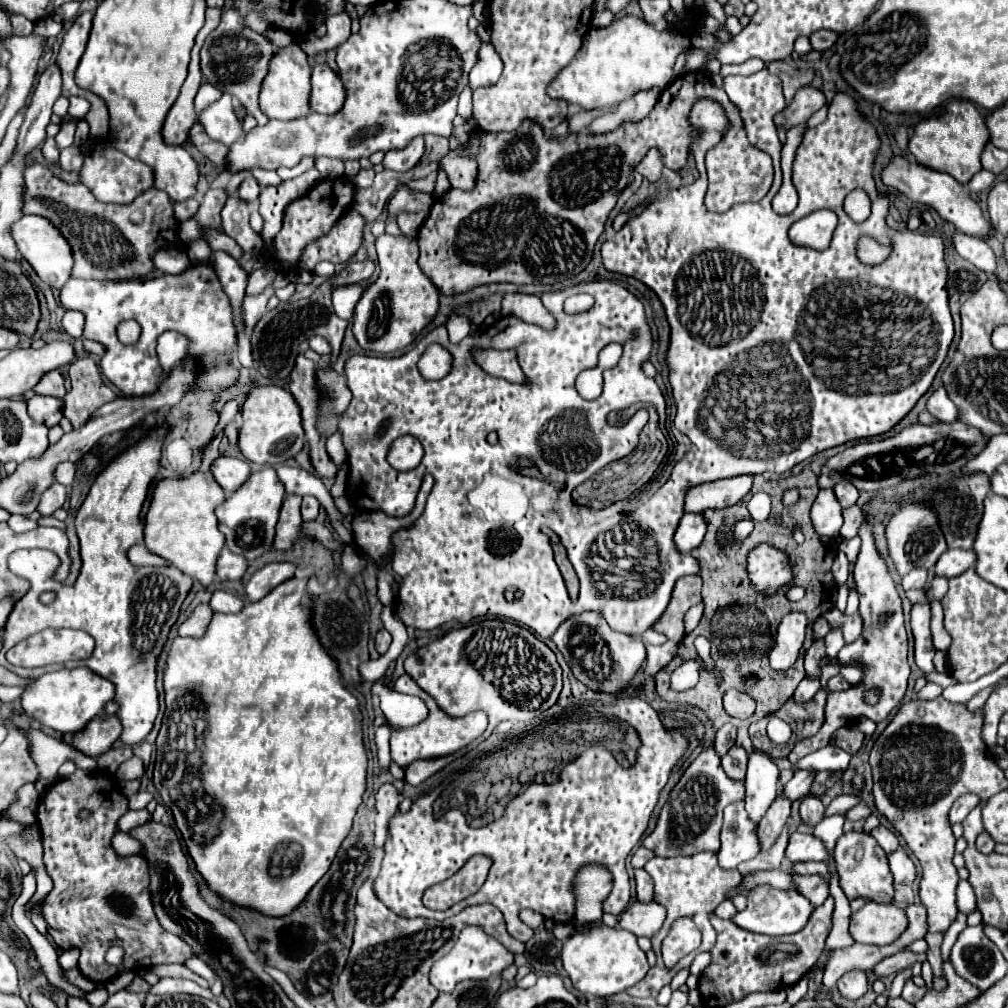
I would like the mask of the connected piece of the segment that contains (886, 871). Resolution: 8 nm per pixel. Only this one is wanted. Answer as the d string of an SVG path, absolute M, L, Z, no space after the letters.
M845 833L837 841L835 861L839 873L839 885L845 891L847 899L853 901L857 897L875 901L875 903L891 903L893 901L893 875L887 863L887 853L879 847L879 843L869 833Z

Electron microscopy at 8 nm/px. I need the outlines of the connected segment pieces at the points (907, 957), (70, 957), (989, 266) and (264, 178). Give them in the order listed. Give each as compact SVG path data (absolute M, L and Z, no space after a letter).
M901 951L901 953L895 953L891 957L881 959L873 967L873 973L875 973L875 977L893 975L893 973L899 973L899 971L911 967L915 961L923 961L923 959L925 959L925 955L917 955L917 953L911 953L911 951Z
M77 949L63 951L63 953L59 955L59 965L61 965L63 969L73 969L73 967L77 967L77 959L79 959L79 951L77 951Z
M959 231L953 235L953 243L955 243L957 253L963 259L967 259L969 263L973 263L977 269L981 269L985 273L997 275L997 259L985 239L971 237L971 235L965 235Z
M251 169L251 175L259 181L261 187L267 185L281 185L281 177L275 171L265 171L265 169Z

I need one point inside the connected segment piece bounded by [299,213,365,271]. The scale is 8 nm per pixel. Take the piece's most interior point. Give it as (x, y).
(341, 244)

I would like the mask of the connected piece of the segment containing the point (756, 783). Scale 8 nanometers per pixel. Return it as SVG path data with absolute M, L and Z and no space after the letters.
M755 753L749 757L745 777L745 811L755 825L759 825L777 797L777 777L779 769L771 757L763 753Z

